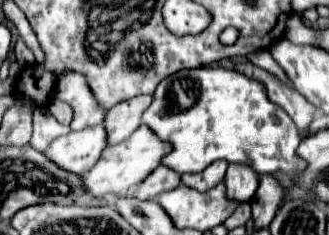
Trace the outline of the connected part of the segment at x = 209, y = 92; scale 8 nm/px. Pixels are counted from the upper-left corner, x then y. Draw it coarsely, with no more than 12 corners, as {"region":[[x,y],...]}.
{"region":[[235,70],[167,76],[143,124],[163,164],[223,158],[297,186],[293,120]]}

